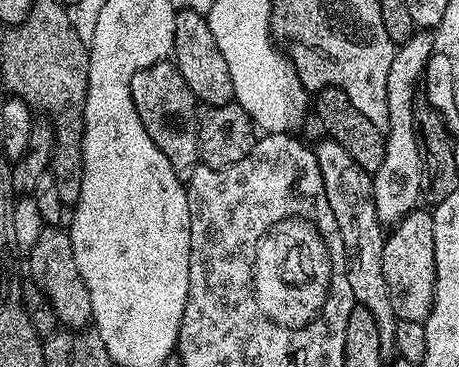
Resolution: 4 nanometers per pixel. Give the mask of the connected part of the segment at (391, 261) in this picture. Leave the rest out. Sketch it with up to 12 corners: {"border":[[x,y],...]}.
{"border":[[415,208],[385,235],[384,284],[400,320],[434,303],[434,215]]}

